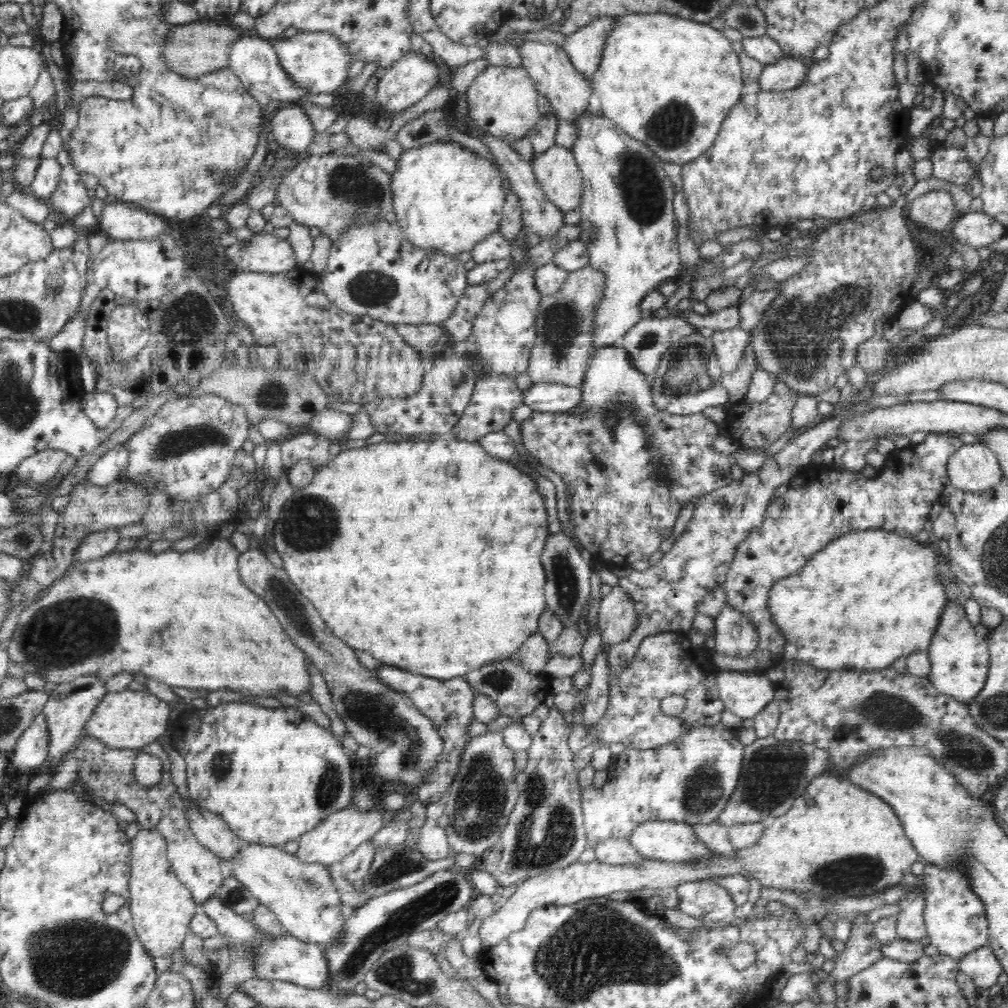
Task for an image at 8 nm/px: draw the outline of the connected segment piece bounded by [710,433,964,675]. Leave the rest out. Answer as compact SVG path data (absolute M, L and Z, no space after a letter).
M928 433L920 444L910 444L886 455L886 462L881 471L878 471L876 478L865 478L860 471L822 472L816 476L816 480L808 484L806 480L804 484L800 480L798 486L794 486L794 480L792 480L790 482L792 486L788 488L786 494L780 498L773 497L767 506L764 520L760 526L752 529L745 540L737 544L732 564L722 584L729 606L748 617L748 620L756 627L756 632L759 634L758 646L751 655L745 657L731 657L716 650L710 650L711 660L718 670L765 675L770 668L782 664L786 637L782 629L774 623L768 609L768 596L772 585L790 576L792 572L802 570L818 550L822 550L826 544L830 544L839 536L847 535L849 532L882 529L912 538L924 528L924 524L930 519L932 506L939 500L944 487L951 484L947 472L948 460L962 445L964 443L959 435Z

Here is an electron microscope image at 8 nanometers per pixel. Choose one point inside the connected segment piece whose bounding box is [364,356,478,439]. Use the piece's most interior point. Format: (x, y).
(447, 389)

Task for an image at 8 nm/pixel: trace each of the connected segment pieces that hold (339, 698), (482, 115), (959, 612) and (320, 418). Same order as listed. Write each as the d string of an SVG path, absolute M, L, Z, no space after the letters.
M253 545L240 553L237 569L241 581L260 598L264 598L292 642L305 652L313 667L324 677L334 710L340 720L346 723L349 735L359 745L368 746L372 758L380 756L385 748L399 748L400 756L403 756L403 771L398 778L408 786L419 787L425 774L433 769L443 753L443 740L436 732L434 723L416 708L410 697L382 684L368 668L364 670L354 648L350 648L326 628L312 602L302 598L288 573L276 568L260 548Z
M488 65L464 92L470 118L480 129L491 136L512 142L528 135L542 118L538 112L538 94L528 71L520 67Z
M962 602L948 603L928 646L931 670L927 677L939 693L968 704L984 688L989 672L990 653L986 638L979 637L975 626L968 621Z
M324 409L310 420L307 427L334 442L344 441L352 428L352 415L336 409Z

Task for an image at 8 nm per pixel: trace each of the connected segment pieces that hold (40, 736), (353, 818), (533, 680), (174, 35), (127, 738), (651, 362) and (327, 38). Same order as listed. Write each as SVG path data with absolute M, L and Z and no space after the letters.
M39 714L20 735L8 756L8 762L14 768L18 768L20 773L33 774L45 765L49 742L50 735L45 716Z
M354 804L348 808L334 812L326 820L318 823L318 826L306 832L299 840L299 848L295 853L298 859L309 864L324 864L329 867L348 854L359 848L364 842L370 841L387 823L387 818L383 810L368 810L362 812Z
M504 657L502 660L487 662L476 672L468 672L464 678L474 691L478 691L496 701L498 711L502 716L511 716L513 722L521 722L523 716L532 715L538 705L545 704L544 700L553 694L551 677L544 673L528 673L520 659Z
M196 21L185 25L171 25L165 40L162 58L165 65L178 74L196 79L226 68L229 63L229 48L231 44L244 36L246 32L233 25L222 25L210 22Z
M128 688L120 692L110 692L98 703L91 717L84 728L84 735L92 736L110 748L140 749L151 742L154 742L166 732L168 720L170 720L171 707L167 702L160 700L150 691L132 691Z
M651 316L642 318L636 326L632 326L628 334L622 336L615 345L626 350L637 370L649 375L658 370L664 354L679 346L678 343L684 336L696 332L696 327L680 316Z
M291 32L273 40L272 43L282 68L296 86L309 94L331 94L348 80L348 67L353 60L348 49L329 32Z

